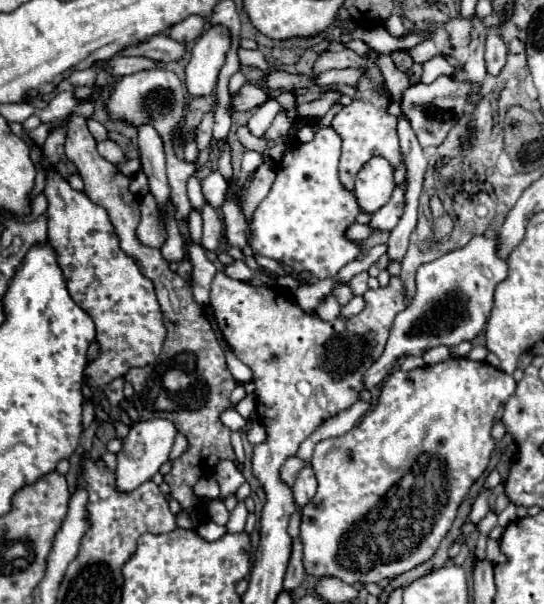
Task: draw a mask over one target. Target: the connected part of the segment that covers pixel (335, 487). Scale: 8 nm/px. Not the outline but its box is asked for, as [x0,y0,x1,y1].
[301,358,515,584]

